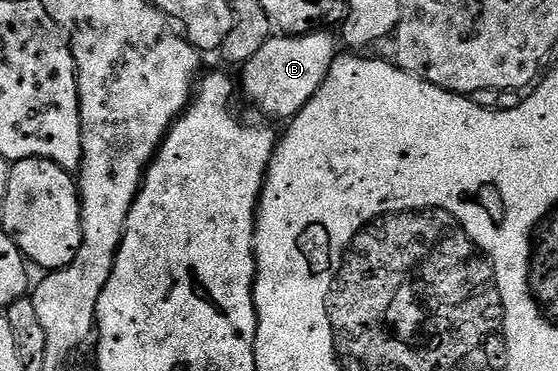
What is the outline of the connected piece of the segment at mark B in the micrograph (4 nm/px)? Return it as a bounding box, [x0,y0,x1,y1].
[240,29,339,121]

